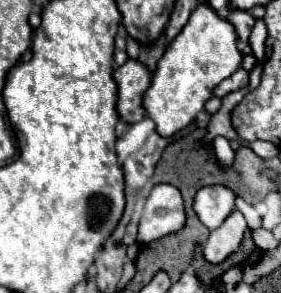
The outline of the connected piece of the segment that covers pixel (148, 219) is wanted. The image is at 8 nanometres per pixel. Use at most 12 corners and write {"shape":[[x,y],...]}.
{"shape":[[158,183],[144,205],[138,243],[184,227],[174,185]]}

